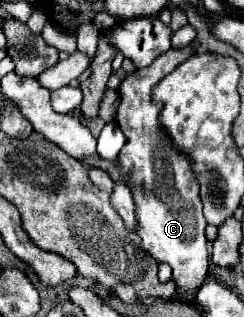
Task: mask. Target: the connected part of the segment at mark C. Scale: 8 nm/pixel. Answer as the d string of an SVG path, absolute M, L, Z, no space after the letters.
M190 47L170 49L148 67L124 77L118 89L120 105L116 113L116 123L126 135L126 145L116 161L126 175L136 205L136 235L142 239L142 247L156 261L164 261L172 267L172 279L176 281L180 293L194 291L208 273L210 257L204 237L206 219L202 217L198 183L190 171L190 161L176 153L170 139L158 129L158 113L162 107L150 99L150 91L164 75L174 71L176 65L186 61L192 53L194 51Z

